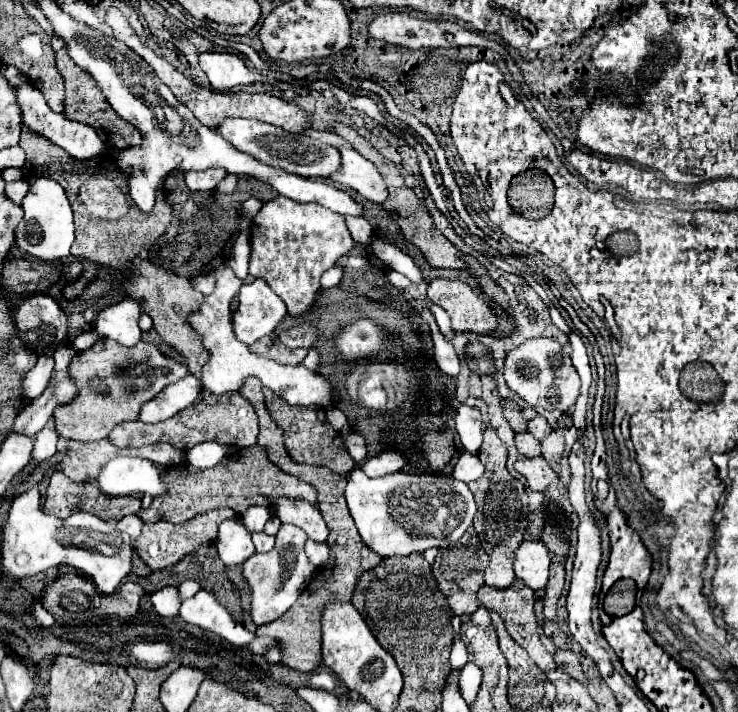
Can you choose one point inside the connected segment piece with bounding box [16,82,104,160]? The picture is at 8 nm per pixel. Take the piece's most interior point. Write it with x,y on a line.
80,141

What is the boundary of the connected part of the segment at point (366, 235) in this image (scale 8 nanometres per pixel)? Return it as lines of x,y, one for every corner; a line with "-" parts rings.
344,215
344,218
346,218
346,224
348,224
348,230
353,240
362,246
366,246
370,242
370,238
374,236
370,222
362,216

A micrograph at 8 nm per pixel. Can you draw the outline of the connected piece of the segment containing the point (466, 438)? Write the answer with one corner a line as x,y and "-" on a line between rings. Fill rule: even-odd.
460,406
456,414
456,432
462,440
464,450
478,452
482,444
482,414
478,408

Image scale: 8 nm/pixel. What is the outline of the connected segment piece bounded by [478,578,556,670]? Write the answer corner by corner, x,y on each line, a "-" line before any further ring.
516,578
508,588
502,588
502,590
484,584
484,586
478,590
478,600
480,600
480,604
484,604
488,610
494,610
494,612
500,614
500,618
504,620
506,630
508,630
508,634
512,636
512,640
514,640
516,644
520,644
520,646
530,654
530,658
536,662
536,666
538,666
540,670
554,670
554,668
556,668
556,664
554,664
554,660
552,660
552,654
546,652
546,648
542,646
542,642
540,642
540,638
538,638
538,626
528,626
528,624
536,624
536,616
534,616
534,600
536,600
536,598
534,598
534,592
522,584
522,580

